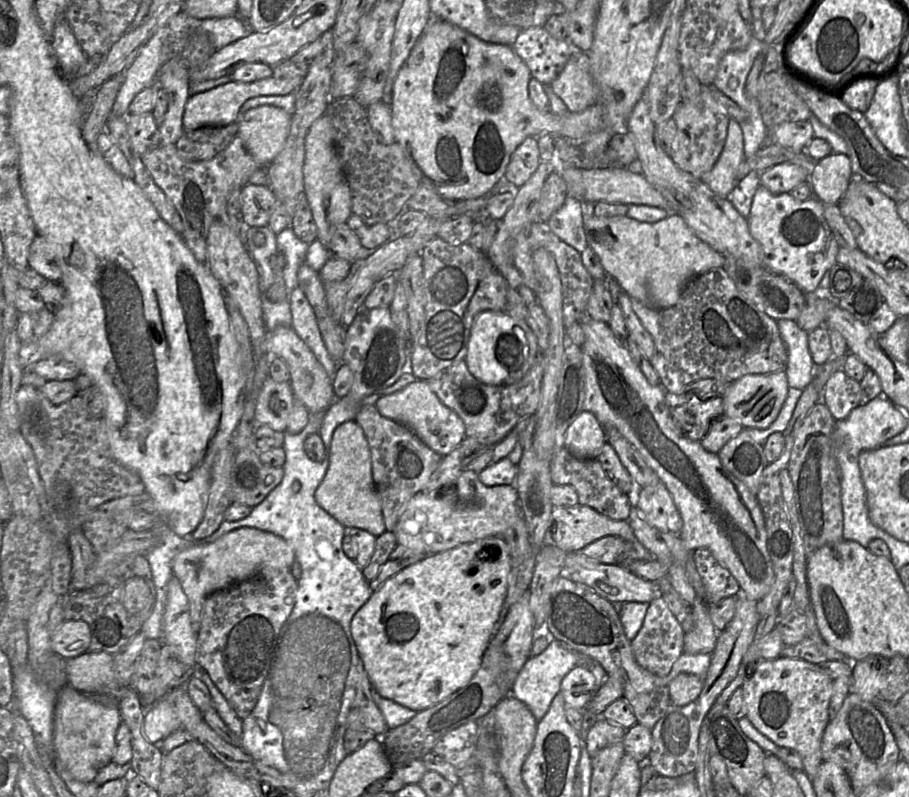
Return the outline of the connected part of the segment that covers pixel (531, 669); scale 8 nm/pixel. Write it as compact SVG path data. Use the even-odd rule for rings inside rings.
M551 638L548 647L539 655L531 656L517 674L511 695L524 703L539 721L546 714L554 696L560 692L563 677L581 663L581 657L559 640Z

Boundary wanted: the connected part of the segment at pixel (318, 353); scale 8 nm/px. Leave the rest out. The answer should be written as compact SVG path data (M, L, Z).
M299 286L290 292L289 302L292 315L291 327L323 366L327 375L333 376L339 363L330 356L318 327L314 310Z

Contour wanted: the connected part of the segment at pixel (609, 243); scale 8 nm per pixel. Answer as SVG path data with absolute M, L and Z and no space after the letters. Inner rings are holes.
M590 207L587 208L587 210L586 208L584 209L583 223L587 243L600 258L608 278L614 278L619 283L623 292L628 294L631 297L631 299L635 298L636 300L639 300L656 309L667 309L674 306L678 302L684 288L692 279L712 269L723 267L725 261L725 257L723 255L715 251L713 248L711 248L709 245L704 243L696 236L678 214L669 214L669 216L663 220L654 223L649 223L632 219L629 216L627 216L627 214L623 216L611 217L596 216L594 214L594 208Z

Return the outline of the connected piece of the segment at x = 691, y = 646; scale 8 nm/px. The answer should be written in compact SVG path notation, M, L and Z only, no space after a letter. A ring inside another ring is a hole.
M697 596L692 607L694 626L684 635L684 652L688 654L708 653L712 654L718 632L712 624L708 606L705 601Z

